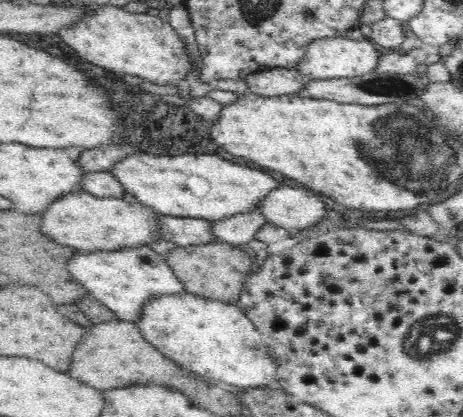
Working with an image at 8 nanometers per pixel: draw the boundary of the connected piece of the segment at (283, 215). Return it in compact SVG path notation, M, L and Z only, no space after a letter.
M283 186L266 198L262 213L287 231L307 231L329 216L329 208L323 198L313 192Z

